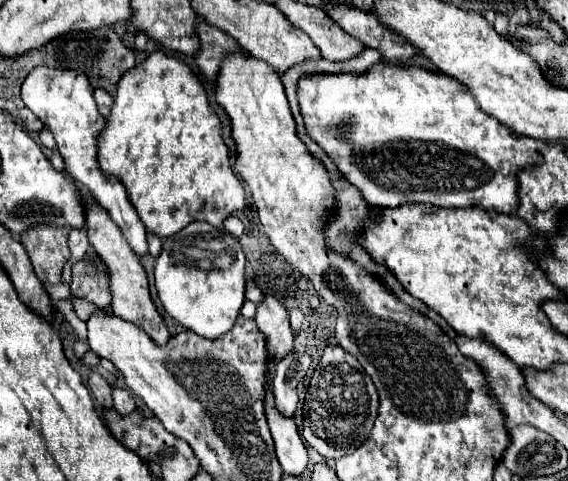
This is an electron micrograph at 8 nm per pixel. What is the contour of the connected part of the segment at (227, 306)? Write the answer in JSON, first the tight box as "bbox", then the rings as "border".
{"bbox":[156,223,246,339],"border":[[[190,223],[174,237],[166,237],[162,253],[156,259],[156,289],[166,313],[172,315],[182,327],[198,333],[200,337],[218,339],[220,335],[230,331],[244,303],[244,283],[246,283],[244,263],[246,259],[238,243],[238,237],[230,235],[224,229],[216,229],[206,223]]]}

